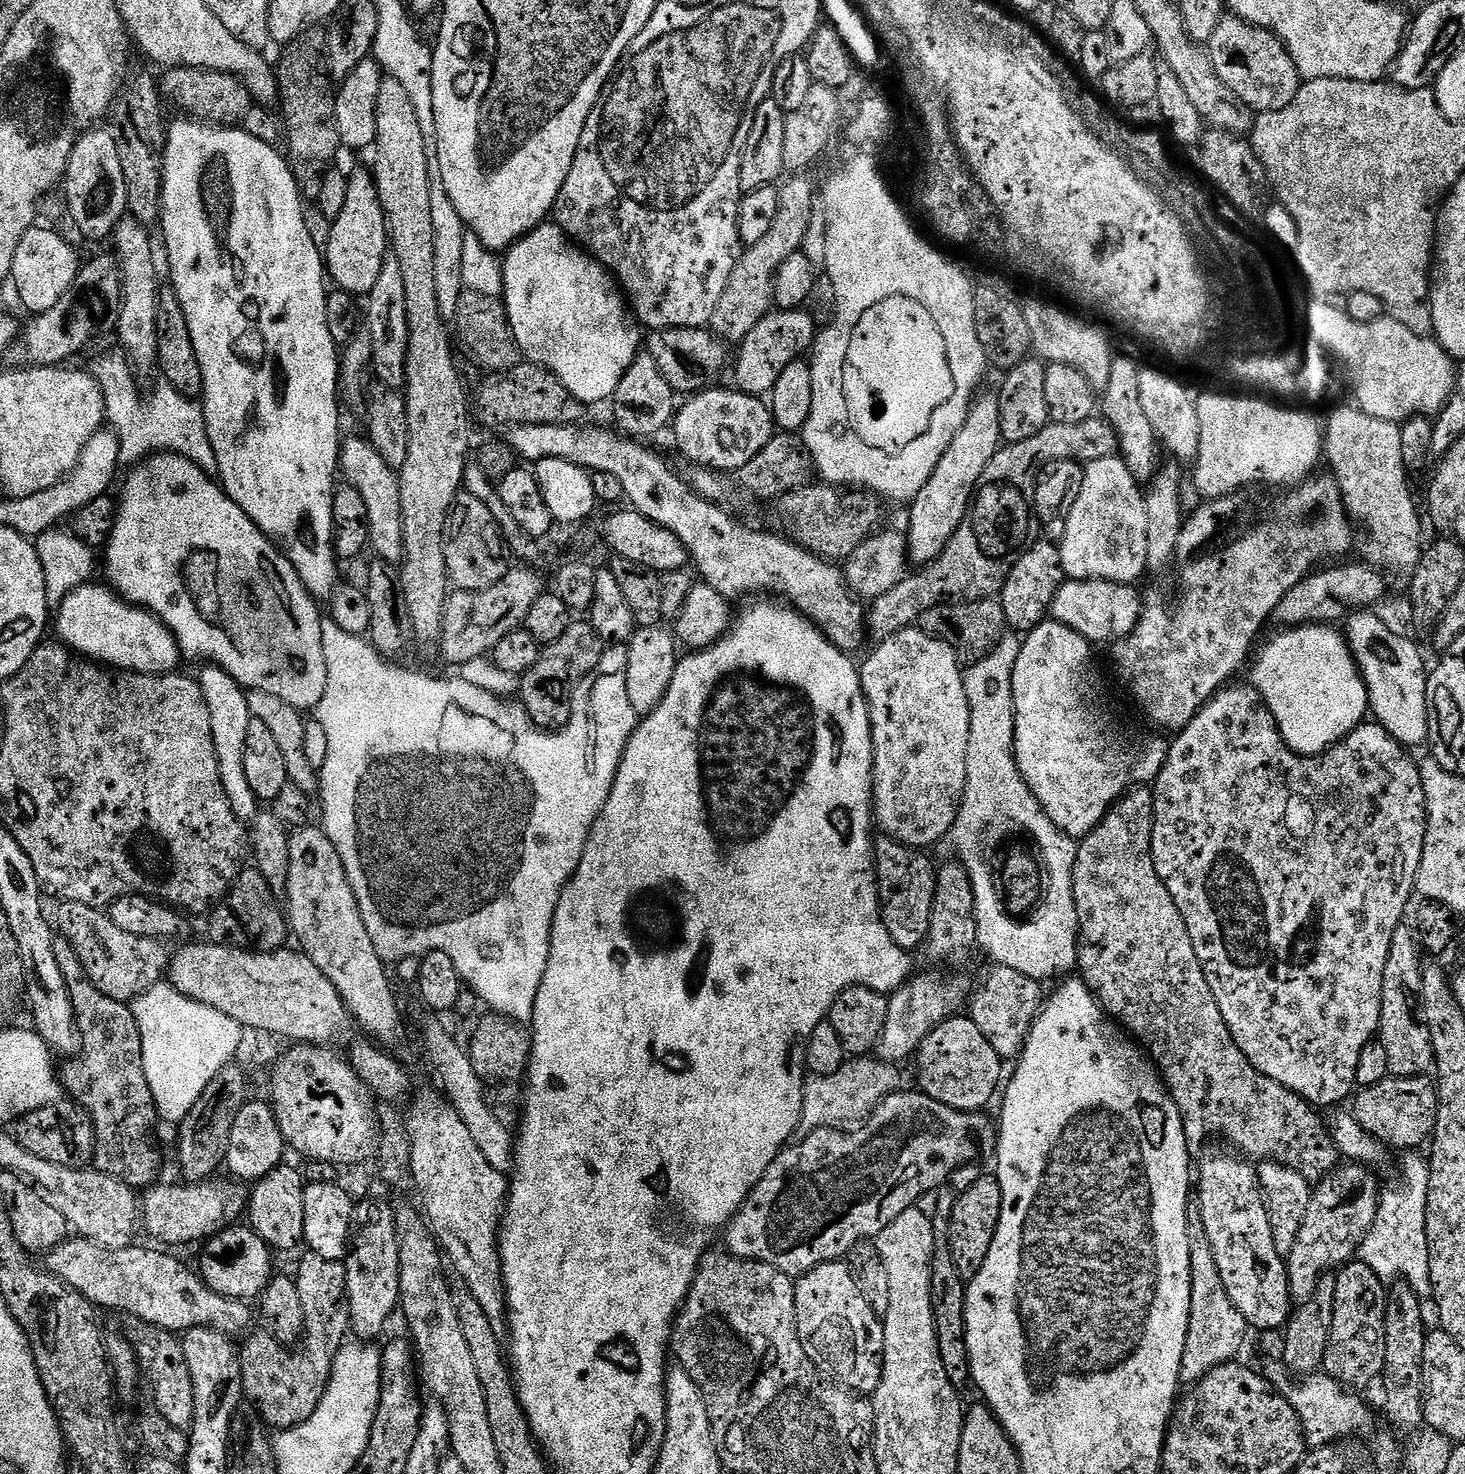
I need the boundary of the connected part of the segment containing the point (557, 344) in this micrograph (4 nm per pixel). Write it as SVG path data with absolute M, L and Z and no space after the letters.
M555 222L539 224L533 232L529 232L521 240L517 240L511 248L507 249L502 263L504 272L502 301L505 310L508 312L508 322L512 328L513 338L516 340L521 353L531 363L541 364L543 368L554 373L562 382L562 386L566 386L566 390L570 390L570 394L574 394L574 398L578 398L585 406L600 404L603 400L606 400L606 402L611 401L615 390L618 388L618 384L622 382L622 378L626 374L628 367L634 363L636 356L642 348L642 336L640 340L640 332L642 333L641 325L638 323L635 315L630 311L629 305L626 303L626 297L612 273L595 256L585 252L583 248L577 246L569 237L565 236L564 231L560 229L560 225Z

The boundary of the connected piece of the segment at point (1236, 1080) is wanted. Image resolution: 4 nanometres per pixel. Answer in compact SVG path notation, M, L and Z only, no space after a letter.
M1140 786L1126 792L1112 805L1101 823L1089 835L1081 839L1078 845L1076 862L1073 868L1073 886L1074 904L1078 913L1076 958L1079 975L1087 984L1088 989L1096 995L1105 1012L1140 1045L1141 1049L1150 1057L1152 1063L1156 1065L1156 1071L1160 1073L1165 1088L1167 1088L1172 1095L1172 1100L1178 1106L1189 1145L1204 1144L1211 1136L1225 1136L1230 1143L1237 1144L1245 1152L1240 1151L1245 1157L1251 1158L1253 1161L1276 1161L1280 1164L1287 1164L1300 1172L1301 1176L1309 1182L1319 1182L1337 1167L1338 1161L1341 1159L1340 1151L1336 1149L1334 1142L1330 1138L1327 1123L1322 1119L1322 1116L1320 1120L1319 1114L1316 1113L1319 1111L1313 1105L1309 1104L1307 1100L1300 1099L1290 1090L1286 1090L1286 1086L1282 1086L1278 1082L1263 1076L1248 1061L1246 1054L1242 1054L1242 1050L1238 1050L1238 1046L1222 1018L1222 1010L1218 1010L1218 1002L1214 1002L1214 990L1210 990L1210 984L1202 972L1197 955L1191 952L1190 934L1186 929L1186 922L1182 918L1174 898L1170 898L1170 890L1165 877L1161 873L1159 876L1156 870L1158 864L1152 856L1154 800L1155 793L1146 786Z

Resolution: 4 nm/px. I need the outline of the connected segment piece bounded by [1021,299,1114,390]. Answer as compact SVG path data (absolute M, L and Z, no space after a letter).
M1025 299L1022 303L1027 327L1032 339L1031 351L1040 360L1048 364L1062 363L1074 367L1086 378L1086 382L1094 390L1102 390L1106 382L1110 382L1110 366L1114 359L1114 351L1108 345L1108 336L1100 328L1055 308L1052 304L1043 304L1040 300Z

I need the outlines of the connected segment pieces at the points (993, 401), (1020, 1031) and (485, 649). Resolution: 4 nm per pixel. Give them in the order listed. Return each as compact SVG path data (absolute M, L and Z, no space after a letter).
M979 391L973 397L962 429L955 435L953 442L950 442L950 446L946 446L946 454L942 454L938 466L934 466L930 482L926 482L922 490L918 490L907 509L908 558L913 565L923 566L934 562L946 550L951 536L965 527L978 480L989 460L999 450L1002 434L998 394L995 391L984 391Z
M1001 964L991 965L982 986L973 991L968 1004L968 1017L981 1030L983 1037L990 1042L1001 1061L1012 1062L1019 1057L1024 1050L1024 1044L1028 1040L1030 1030L1034 1026L1036 1017L1040 1015L1040 1009L1044 1007L1046 992L1043 992L1041 981L1034 978L1026 978L1026 974L1018 974L1018 970L1010 970Z
M528 566L509 567L508 573L497 584L477 592L453 591L447 598L444 625L438 639L440 652L452 664L468 664L479 656L487 657L506 634L521 627L535 600L546 592L546 584Z

